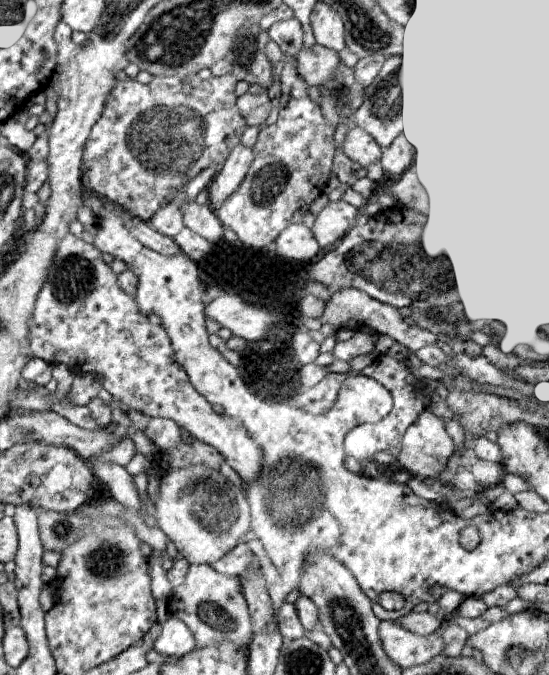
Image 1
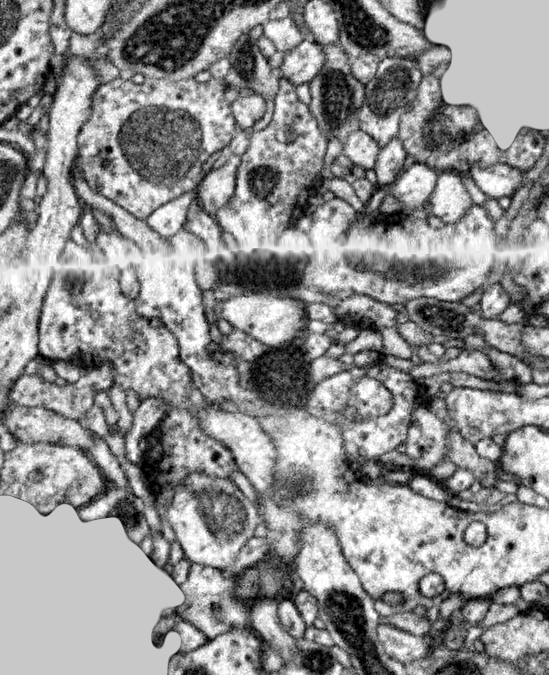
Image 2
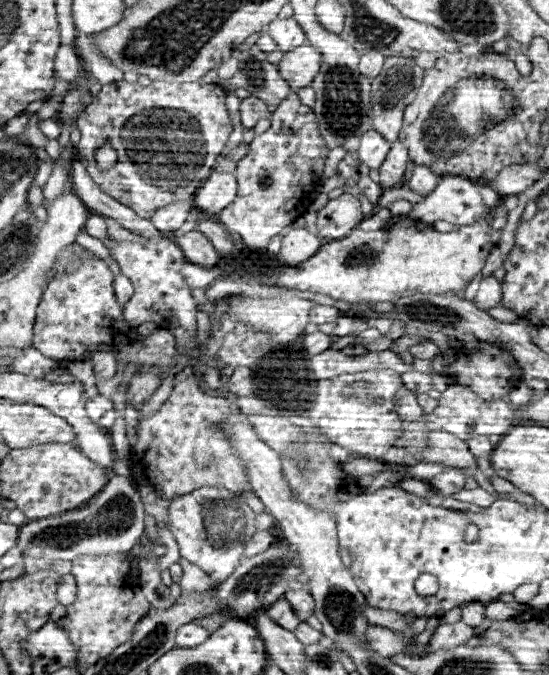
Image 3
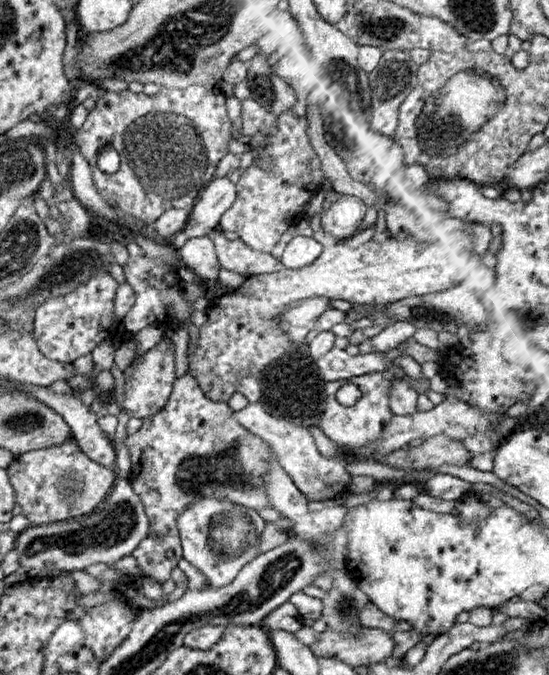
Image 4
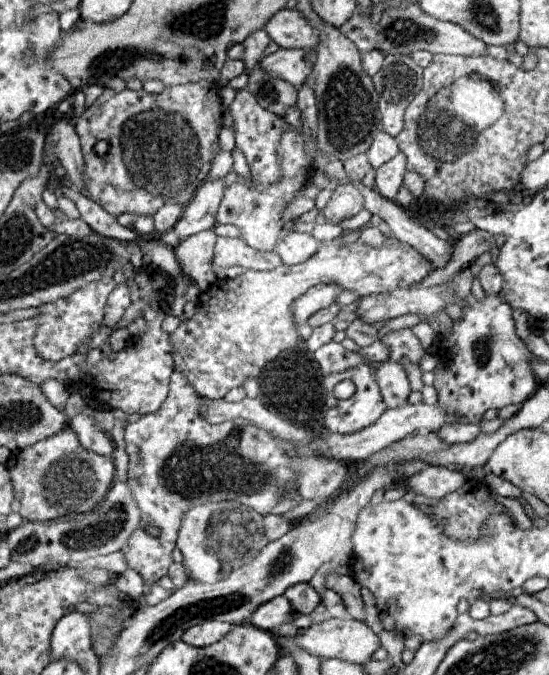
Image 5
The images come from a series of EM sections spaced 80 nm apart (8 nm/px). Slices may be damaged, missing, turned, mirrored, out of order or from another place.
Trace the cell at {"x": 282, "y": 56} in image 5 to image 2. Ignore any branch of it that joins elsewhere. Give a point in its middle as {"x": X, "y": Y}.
{"x": 300, "y": 66}

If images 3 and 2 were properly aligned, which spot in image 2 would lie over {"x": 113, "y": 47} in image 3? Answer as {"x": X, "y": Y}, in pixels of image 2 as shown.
{"x": 109, "y": 47}

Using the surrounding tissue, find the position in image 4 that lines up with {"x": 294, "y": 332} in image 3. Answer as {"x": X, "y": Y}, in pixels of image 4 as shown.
{"x": 298, "y": 337}

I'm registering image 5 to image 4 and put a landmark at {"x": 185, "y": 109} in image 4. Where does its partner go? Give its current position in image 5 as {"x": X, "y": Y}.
{"x": 181, "y": 104}

